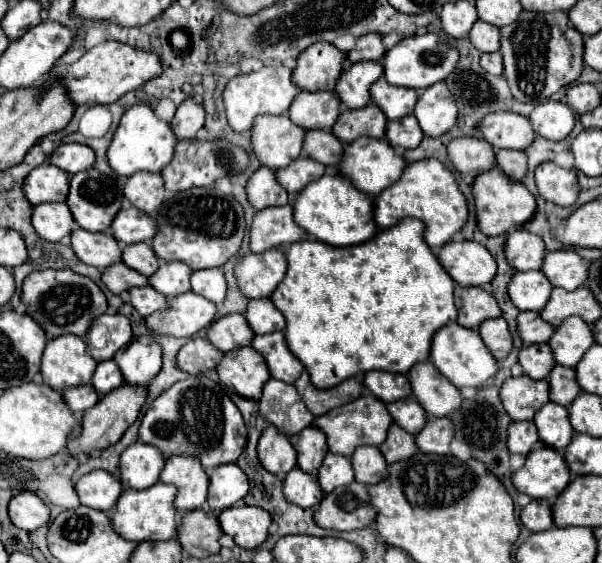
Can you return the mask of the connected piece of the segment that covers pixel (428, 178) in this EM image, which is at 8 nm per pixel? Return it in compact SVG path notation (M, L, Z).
M428 158L408 164L400 180L374 198L374 220L380 230L394 226L404 216L424 222L424 240L432 250L440 250L440 246L444 246L452 238L452 234L456 234L464 226L468 218L466 200L458 190L454 174L442 162Z

